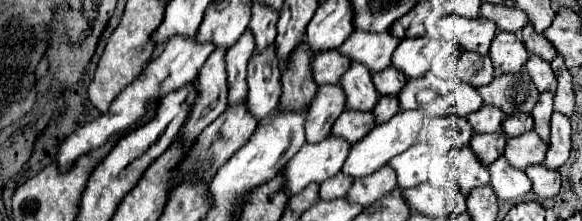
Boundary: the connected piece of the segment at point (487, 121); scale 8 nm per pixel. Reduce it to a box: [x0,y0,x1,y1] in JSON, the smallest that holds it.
[466,104,504,134]

